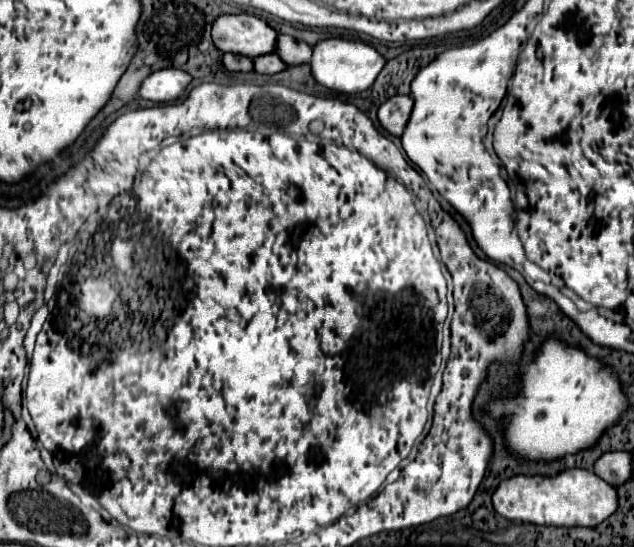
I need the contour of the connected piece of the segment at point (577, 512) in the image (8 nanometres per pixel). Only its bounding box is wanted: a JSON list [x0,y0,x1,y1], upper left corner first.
[491,468,617,528]

